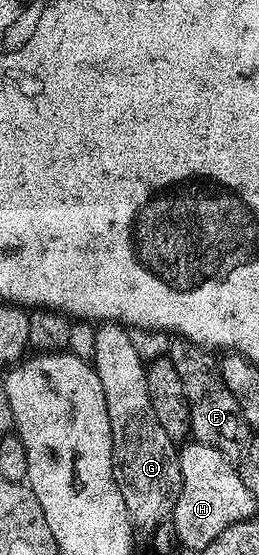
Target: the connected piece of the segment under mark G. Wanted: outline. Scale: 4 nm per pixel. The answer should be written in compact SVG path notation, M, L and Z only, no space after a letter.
M103 324L96 329L93 365L97 376L101 376L101 388L105 388L105 404L109 408L109 428L113 440L111 459L117 488L121 488L121 500L125 500L131 525L136 531L155 531L159 523L168 521L175 513L183 473L177 444L169 432L161 428L161 420L157 420L157 412L153 412L147 366L137 348L133 348L128 327Z

